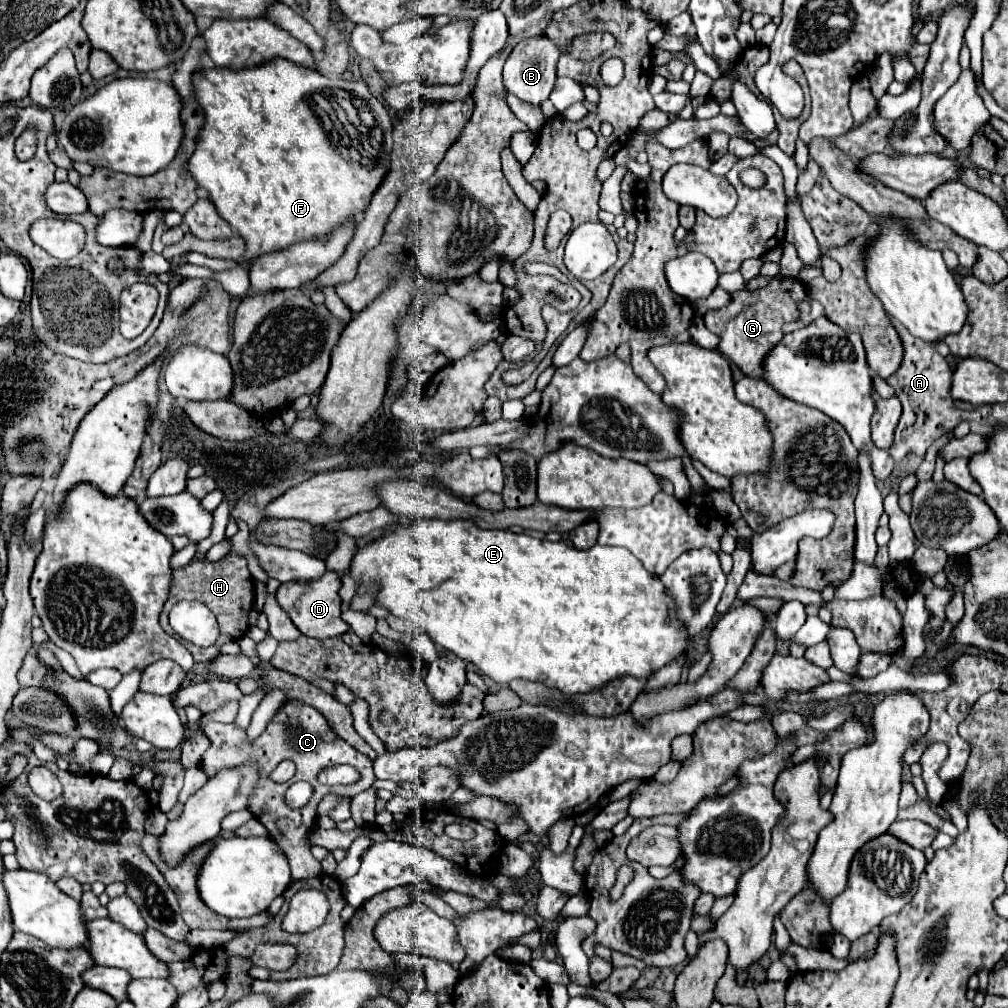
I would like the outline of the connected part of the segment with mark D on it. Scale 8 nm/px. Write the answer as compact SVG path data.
M326 571L324 577L320 577L318 581L282 583L276 591L276 601L290 615L292 623L302 631L302 635L314 639L330 639L350 631L348 623L344 623L340 617L340 597L338 597L340 585L342 585L340 577L332 571Z

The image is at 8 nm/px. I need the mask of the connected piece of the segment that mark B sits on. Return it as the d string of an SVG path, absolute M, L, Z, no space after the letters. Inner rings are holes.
M540 33L536 37L528 37L526 41L520 41L504 65L504 87L508 93L520 97L522 101L528 101L532 105L540 105L544 99L548 99L554 81L556 81L556 63L562 55L560 45L550 39L546 33Z

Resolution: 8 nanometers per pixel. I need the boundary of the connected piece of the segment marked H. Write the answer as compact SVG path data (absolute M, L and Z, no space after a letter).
M230 553L230 555L226 555L224 559L220 559L216 563L208 563L204 559L194 559L186 567L174 571L172 573L172 583L170 583L170 595L168 595L168 601L164 603L164 609L160 613L160 625L170 635L174 635L174 631L168 625L168 613L170 613L172 605L182 601L182 599L204 603L208 609L214 611L214 615L218 619L220 639L212 647L206 647L206 649L204 647L194 647L186 639L182 639L184 647L192 653L196 663L208 663L208 661L212 661L214 657L220 655L220 647L224 643L238 641L248 631L248 611L254 605L254 579L252 579L252 575L246 567L246 559L236 555L236 553Z

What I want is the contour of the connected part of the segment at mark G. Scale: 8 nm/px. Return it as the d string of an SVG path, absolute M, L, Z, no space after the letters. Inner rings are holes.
M774 277L764 289L758 291L736 291L726 307L708 311L706 325L712 333L720 337L718 351L734 361L746 375L758 377L762 357L782 339L782 327L786 323L794 323L800 319L798 301L806 299L806 287L800 279L780 279Z

